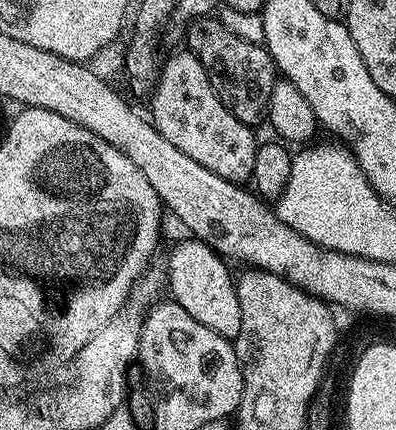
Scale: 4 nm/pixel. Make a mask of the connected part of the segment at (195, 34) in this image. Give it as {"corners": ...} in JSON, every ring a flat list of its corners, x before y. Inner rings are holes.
{"corners":[[207,17,189,24,186,47,198,57,198,61,202,61,202,69,206,69,214,93,218,93,222,105,226,105,238,121,256,125,259,119,261,122,267,116,270,89,274,89,278,78,276,63,267,46,242,41,219,18]]}

